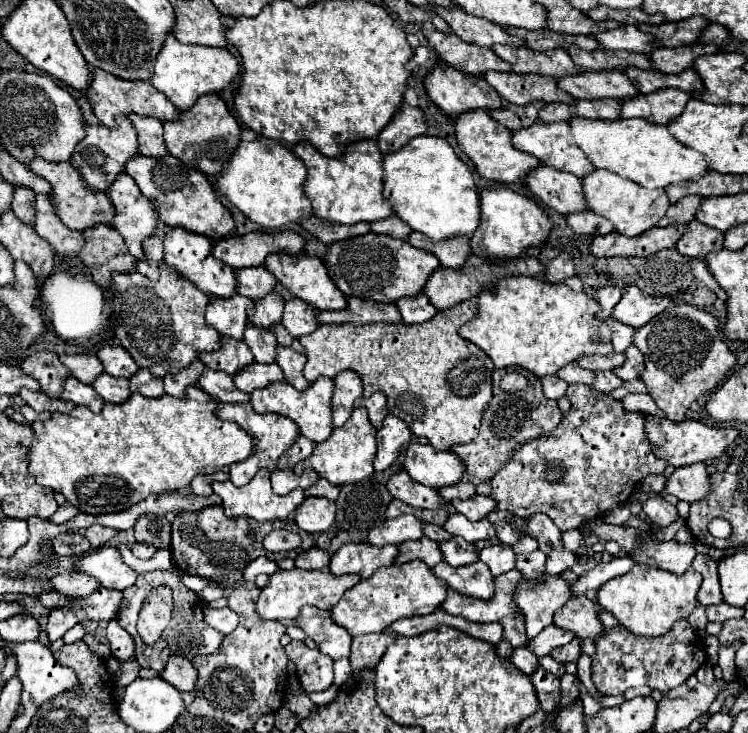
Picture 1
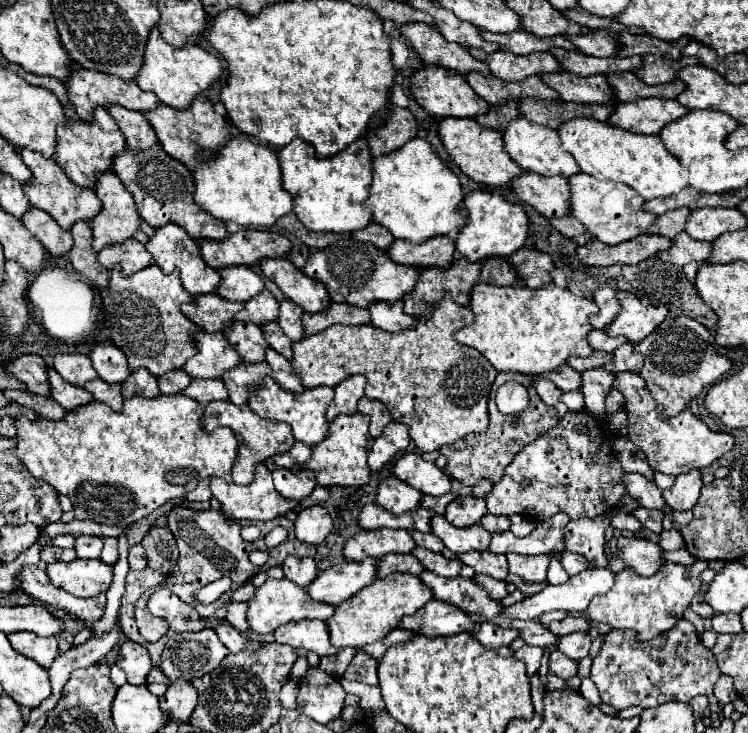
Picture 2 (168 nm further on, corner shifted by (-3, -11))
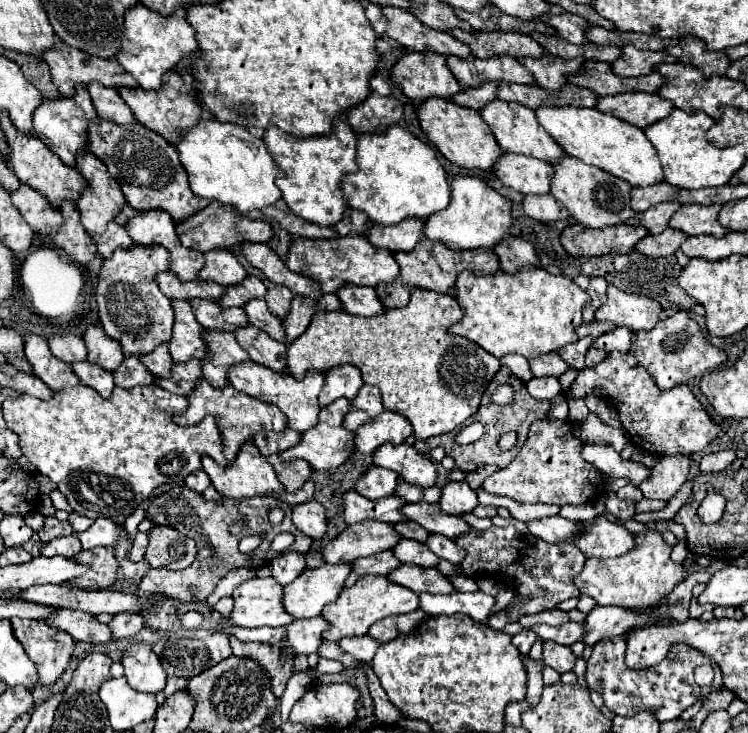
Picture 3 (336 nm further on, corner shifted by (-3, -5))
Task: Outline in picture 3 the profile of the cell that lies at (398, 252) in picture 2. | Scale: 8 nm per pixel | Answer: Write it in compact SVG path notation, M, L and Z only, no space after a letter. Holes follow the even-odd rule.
M411 219L411 221L401 221L399 225L373 225L373 229L367 233L367 239L381 249L387 249L389 253L397 251L413 251L419 239L423 237L423 219Z

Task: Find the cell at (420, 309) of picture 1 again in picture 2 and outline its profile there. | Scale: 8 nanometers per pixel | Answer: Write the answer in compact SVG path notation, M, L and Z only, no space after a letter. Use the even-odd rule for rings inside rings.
M379 301L379 303L371 303L371 307L367 307L367 309L371 315L371 323L383 331L389 331L389 333L407 329L415 323L415 317L403 313L401 301L397 301L397 303Z

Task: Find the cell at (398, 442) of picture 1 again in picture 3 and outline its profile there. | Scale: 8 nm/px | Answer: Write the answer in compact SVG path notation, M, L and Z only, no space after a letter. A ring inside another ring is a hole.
M385 411L375 421L369 421L363 429L355 431L355 445L361 453L375 453L385 443L405 443L407 437L413 433L411 423L401 413Z

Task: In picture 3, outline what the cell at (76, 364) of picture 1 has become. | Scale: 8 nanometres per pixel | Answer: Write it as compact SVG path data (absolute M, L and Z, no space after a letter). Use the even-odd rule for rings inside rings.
M53 335L49 337L49 349L63 363L87 361L87 347L77 335Z

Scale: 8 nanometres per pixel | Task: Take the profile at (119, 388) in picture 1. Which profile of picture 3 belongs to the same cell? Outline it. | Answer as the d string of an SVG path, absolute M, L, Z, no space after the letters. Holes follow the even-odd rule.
M85 361L85 363L75 363L75 365L71 365L71 367L73 367L73 371L77 373L77 377L79 377L87 387L93 387L93 389L95 389L101 397L105 397L105 399L111 397L111 391L113 391L113 387L115 387L115 383L113 383L113 373L111 373L111 371L105 371L105 369L97 367L97 365L89 363L89 361Z

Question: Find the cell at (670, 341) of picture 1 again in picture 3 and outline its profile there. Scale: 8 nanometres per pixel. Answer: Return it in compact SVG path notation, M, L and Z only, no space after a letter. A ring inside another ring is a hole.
M677 311L675 315L659 321L655 329L635 333L633 355L647 369L647 373L655 379L661 391L673 389L675 385L689 383L693 377L703 375L707 371L719 369L727 361L727 353L717 349L707 341L699 323L687 315L687 311Z

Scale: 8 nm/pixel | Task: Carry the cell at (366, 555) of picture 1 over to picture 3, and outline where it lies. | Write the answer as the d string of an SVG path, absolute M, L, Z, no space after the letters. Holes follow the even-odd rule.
M323 563L317 569L305 569L291 585L285 585L283 603L287 613L297 619L321 615L321 609L343 591L351 569L349 563Z

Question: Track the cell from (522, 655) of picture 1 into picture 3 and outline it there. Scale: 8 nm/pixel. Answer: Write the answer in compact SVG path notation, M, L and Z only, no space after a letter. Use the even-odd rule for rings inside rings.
M523 629L519 635L513 637L513 645L521 651L521 655L527 655L527 653L531 651L531 647L533 647L533 643L535 643L537 639L539 639L539 637L537 637L535 633L531 633L529 629Z

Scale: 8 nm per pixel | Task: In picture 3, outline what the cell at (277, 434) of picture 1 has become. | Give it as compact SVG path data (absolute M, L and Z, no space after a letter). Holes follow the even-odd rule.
M201 379L199 385L191 391L191 395L187 399L189 399L189 409L185 413L173 417L173 421L183 427L189 427L189 425L193 427L193 425L199 425L207 415L213 415L217 419L221 435L225 437L223 453L229 463L233 463L237 459L237 453L245 445L245 441L253 441L253 437L257 433L261 433L261 431L283 433L287 429L287 417L283 417L283 413L279 409L275 409L275 405L267 405L245 393L239 393L231 385L227 385L223 389L215 389L205 379Z

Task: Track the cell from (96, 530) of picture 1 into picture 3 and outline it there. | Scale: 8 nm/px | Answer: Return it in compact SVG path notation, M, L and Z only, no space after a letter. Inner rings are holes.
M69 535L69 537L59 537L49 541L47 545L41 545L41 555L45 557L53 557L53 555L61 555L61 557L75 557L83 547L77 535Z

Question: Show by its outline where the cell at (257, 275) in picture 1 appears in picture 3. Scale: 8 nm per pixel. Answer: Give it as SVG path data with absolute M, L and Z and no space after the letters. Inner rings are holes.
M219 249L205 253L205 269L199 273L199 279L219 283L221 287L231 287L243 283L247 279L247 271L231 251Z

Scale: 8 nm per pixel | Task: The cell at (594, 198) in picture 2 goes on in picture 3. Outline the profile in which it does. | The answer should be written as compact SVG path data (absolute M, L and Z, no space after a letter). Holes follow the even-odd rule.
M565 157L557 165L553 165L553 169L555 169L555 177L551 183L551 195L569 209L571 217L577 223L591 229L603 229L603 227L627 223L627 219L637 215L629 207L631 185L627 185L625 181L619 181L617 177L611 177L609 173L603 173L597 167L583 165L573 157Z

